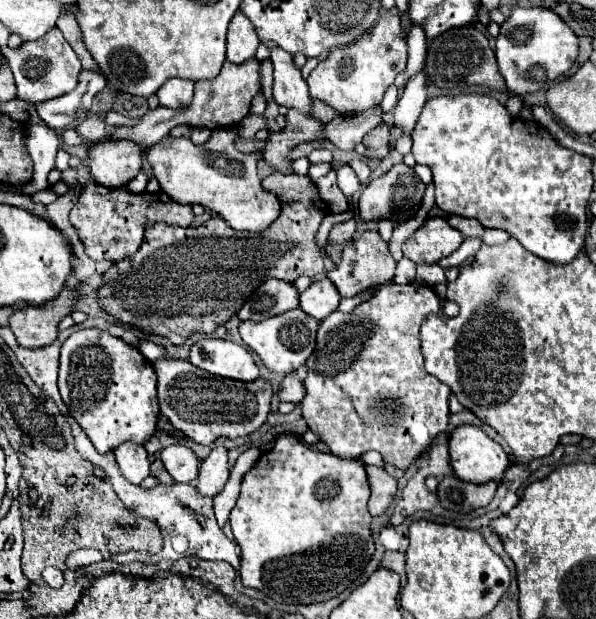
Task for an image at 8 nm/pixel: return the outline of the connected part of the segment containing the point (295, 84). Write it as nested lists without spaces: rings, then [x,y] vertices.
[[[271,48],[269,60],[273,64],[273,100],[281,106],[309,114],[311,96],[301,70],[293,64],[293,54],[283,48]]]

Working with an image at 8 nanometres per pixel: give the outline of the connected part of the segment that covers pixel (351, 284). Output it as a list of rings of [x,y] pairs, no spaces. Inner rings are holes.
[[[363,232],[357,240],[351,240],[343,246],[341,262],[337,264],[335,270],[327,272],[327,278],[337,286],[341,296],[355,296],[357,292],[365,290],[371,284],[391,280],[395,276],[395,266],[397,262],[393,260],[387,242],[379,236],[379,232]]]

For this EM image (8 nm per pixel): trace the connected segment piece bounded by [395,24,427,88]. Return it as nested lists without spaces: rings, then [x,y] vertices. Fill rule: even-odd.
[[[413,24],[408,37],[408,60],[406,69],[397,76],[395,85],[404,88],[407,82],[424,68],[427,43],[425,32],[421,26]],[[413,28],[419,28],[419,34],[411,34]]]

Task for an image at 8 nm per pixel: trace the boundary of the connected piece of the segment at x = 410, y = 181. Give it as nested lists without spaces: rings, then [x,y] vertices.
[[[395,164],[387,174],[375,178],[369,182],[369,186],[361,192],[359,196],[359,216],[365,222],[375,222],[375,220],[393,220],[393,222],[405,222],[413,218],[415,208],[419,208],[419,202],[423,198],[425,184],[415,176],[415,170],[409,168],[407,164]]]

